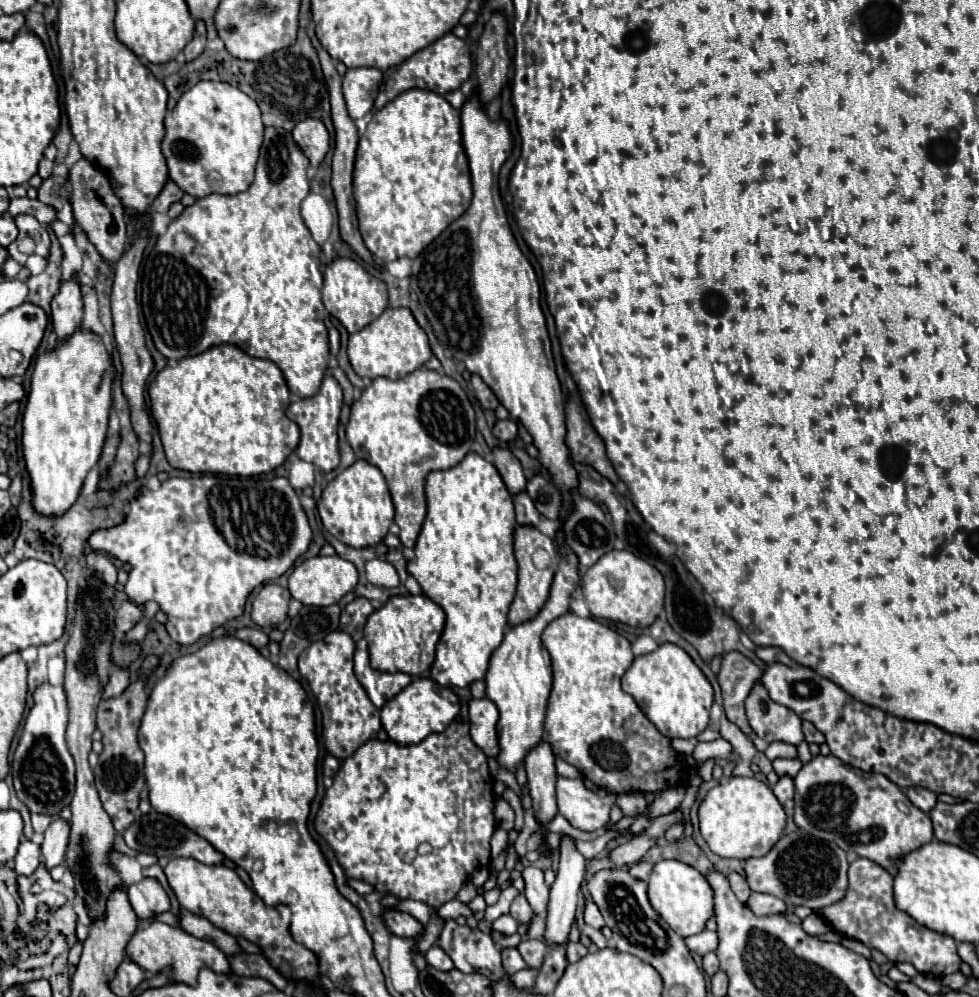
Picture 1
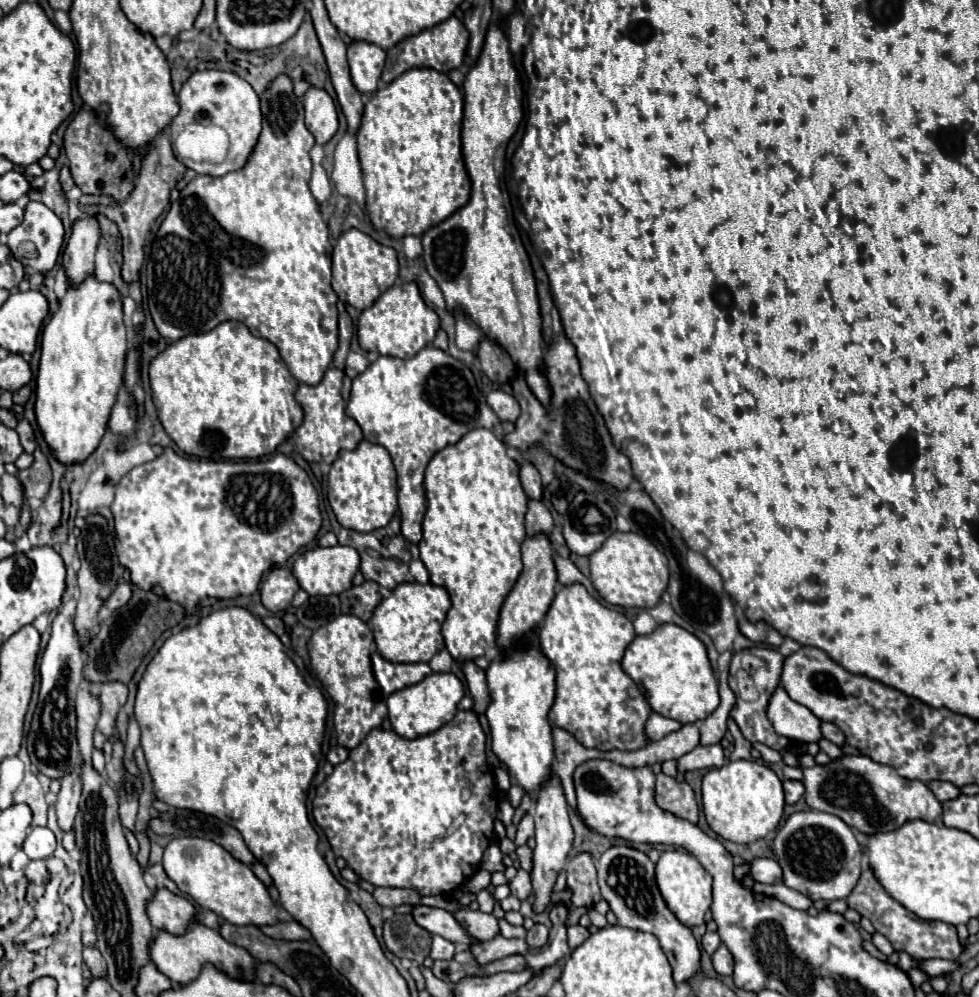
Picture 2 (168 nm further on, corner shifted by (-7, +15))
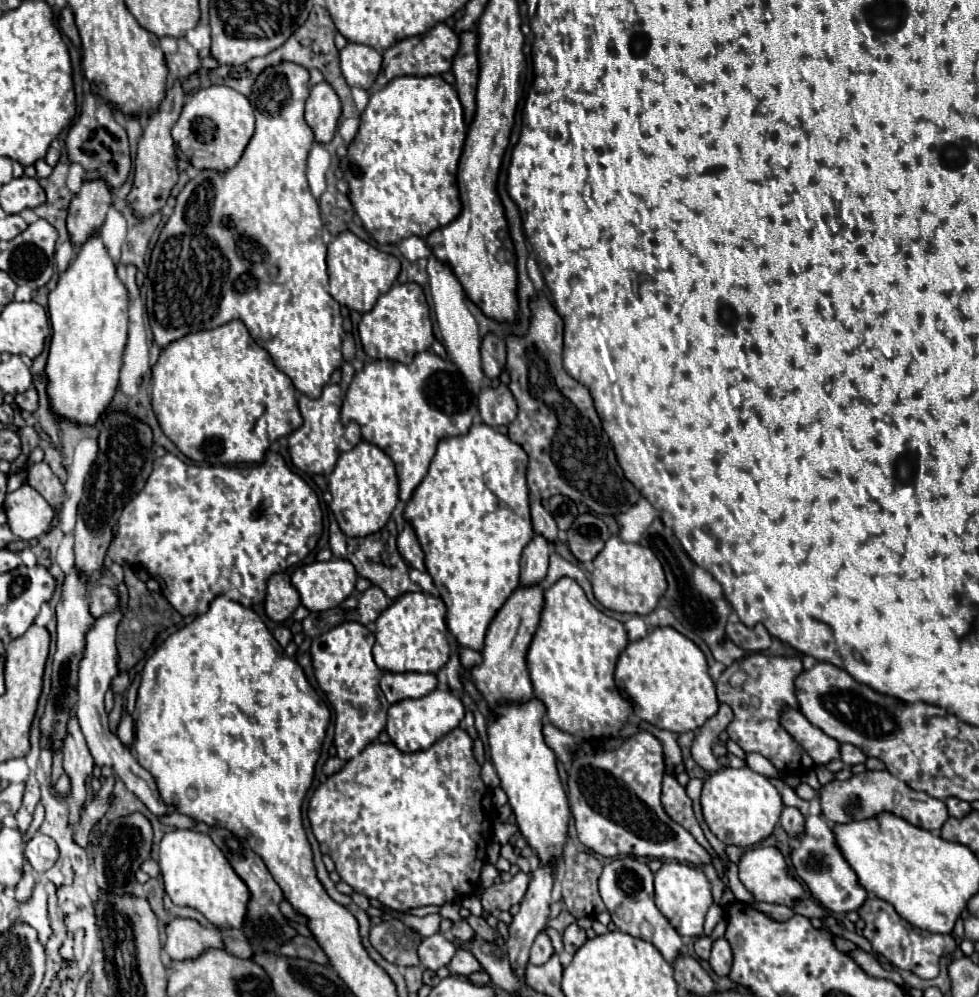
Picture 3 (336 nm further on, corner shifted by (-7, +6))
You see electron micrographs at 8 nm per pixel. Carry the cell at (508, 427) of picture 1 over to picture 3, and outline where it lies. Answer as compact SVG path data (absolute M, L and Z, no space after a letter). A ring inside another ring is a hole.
M507 385L483 389L479 393L479 415L485 425L509 425L517 417L517 403Z

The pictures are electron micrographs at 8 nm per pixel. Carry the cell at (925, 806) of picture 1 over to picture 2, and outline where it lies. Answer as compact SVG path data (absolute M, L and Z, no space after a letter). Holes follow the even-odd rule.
M935 780L935 782L929 782L929 788L937 796L937 800L941 800L941 802L953 800L953 798L957 798L961 794L961 790L957 786L953 786L951 782L939 782L939 780Z

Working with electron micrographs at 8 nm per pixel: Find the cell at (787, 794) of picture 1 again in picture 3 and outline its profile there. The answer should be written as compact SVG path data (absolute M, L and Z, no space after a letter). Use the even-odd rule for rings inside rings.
M785 807L781 813L781 825L789 835L799 835L803 833L805 819L797 807Z

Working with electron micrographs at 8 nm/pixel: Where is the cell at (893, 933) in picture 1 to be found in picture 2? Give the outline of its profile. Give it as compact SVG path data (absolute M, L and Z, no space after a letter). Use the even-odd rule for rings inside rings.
M867 868L857 886L853 888L853 892L847 898L849 908L857 910L861 916L867 916L873 924L873 928L883 934L895 950L903 950L909 956L917 958L917 960L929 960L929 958L943 958L943 960L955 960L961 954L961 942L957 938L957 930L953 924L945 924L945 922L927 922L917 918L915 914L911 914L909 910L905 910L897 900L893 900L883 886L875 880L871 868Z

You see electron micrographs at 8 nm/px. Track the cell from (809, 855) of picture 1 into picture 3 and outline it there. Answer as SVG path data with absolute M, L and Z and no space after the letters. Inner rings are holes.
M811 815L805 819L805 831L791 847L791 863L795 867L797 879L801 879L807 885L809 893L821 903L821 907L825 907L833 915L857 911L867 897L867 891L857 879L857 873L851 869L839 849L831 825L823 817Z

